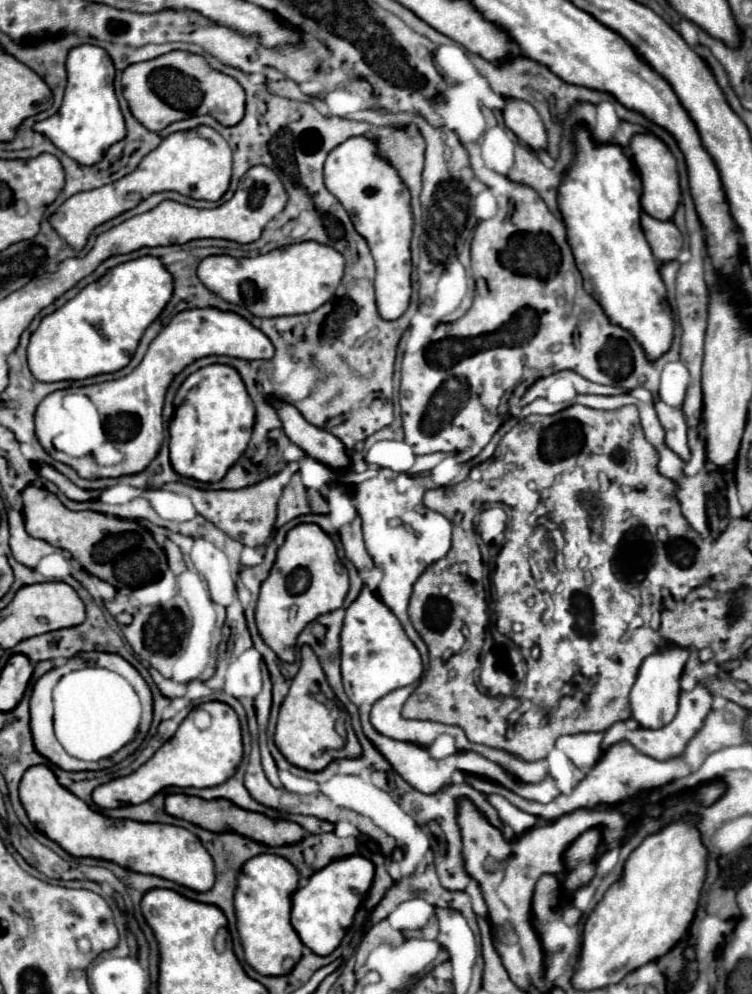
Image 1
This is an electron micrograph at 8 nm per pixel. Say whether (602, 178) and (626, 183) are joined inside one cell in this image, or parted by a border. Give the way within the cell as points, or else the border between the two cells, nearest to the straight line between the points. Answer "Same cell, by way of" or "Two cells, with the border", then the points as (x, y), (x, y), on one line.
Same cell, by way of (627, 177)

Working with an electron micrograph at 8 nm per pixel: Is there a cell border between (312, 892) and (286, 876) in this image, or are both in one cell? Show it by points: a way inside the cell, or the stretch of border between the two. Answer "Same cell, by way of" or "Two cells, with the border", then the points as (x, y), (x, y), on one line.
Two cells, with the border (301, 883), (299, 889), (291, 897), (291, 923), (305, 947)

